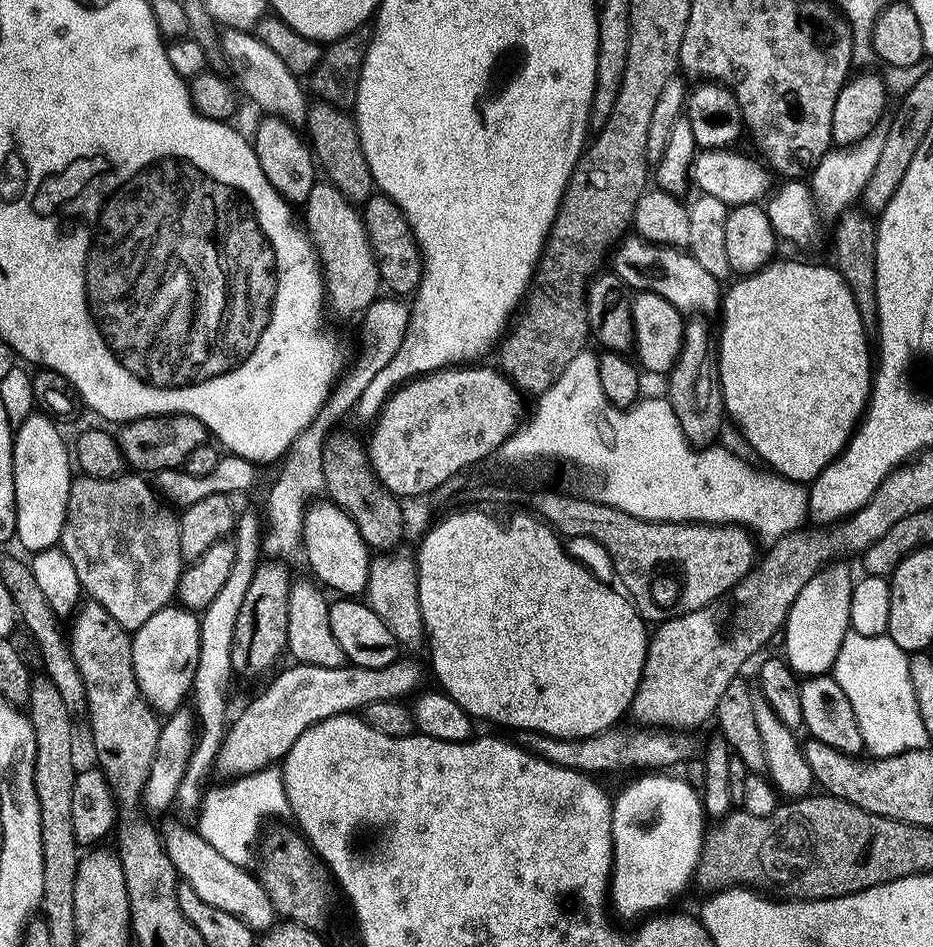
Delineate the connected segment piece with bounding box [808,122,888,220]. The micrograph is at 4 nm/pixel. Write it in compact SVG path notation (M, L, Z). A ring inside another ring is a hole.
M881 122L862 141L858 141L853 146L833 147L823 156L808 178L814 207L821 219L836 220L861 199L866 183L878 163L879 155L882 154L887 133L888 124Z

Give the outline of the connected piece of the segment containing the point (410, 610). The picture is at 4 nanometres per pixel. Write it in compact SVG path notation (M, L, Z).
M385 551L376 554L368 561L368 586L366 589L366 602L386 622L390 634L400 643L401 649L424 648L426 633L424 619L418 598L418 578L416 577L416 557L410 551Z

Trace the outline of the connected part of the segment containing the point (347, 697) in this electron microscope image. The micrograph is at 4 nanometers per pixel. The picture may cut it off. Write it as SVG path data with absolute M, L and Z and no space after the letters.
M407 658L398 659L390 666L381 668L360 668L351 662L345 663L342 668L295 662L289 665L289 668L281 667L267 681L269 684L237 714L236 721L234 716L227 725L215 767L217 773L226 776L224 778L246 776L273 767L283 761L290 746L298 742L306 729L326 718L355 713L370 702L403 701L419 693L422 688L420 668Z

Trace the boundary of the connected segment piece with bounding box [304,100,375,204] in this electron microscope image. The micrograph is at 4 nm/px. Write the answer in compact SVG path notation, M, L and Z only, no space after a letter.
M318 100L309 105L305 129L313 153L319 167L326 172L325 177L330 183L347 197L353 204L367 202L373 194L375 184L370 174L369 163L366 162L365 152L362 150L361 138L358 134L355 119L345 109Z

